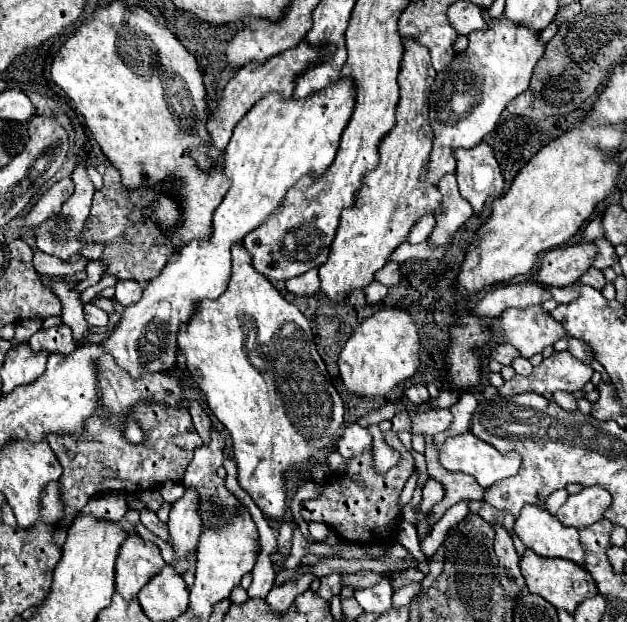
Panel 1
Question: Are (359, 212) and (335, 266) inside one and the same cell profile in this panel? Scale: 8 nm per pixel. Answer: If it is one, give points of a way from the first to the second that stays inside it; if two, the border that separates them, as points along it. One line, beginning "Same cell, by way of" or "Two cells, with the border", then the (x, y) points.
Same cell, by way of (341, 236)

